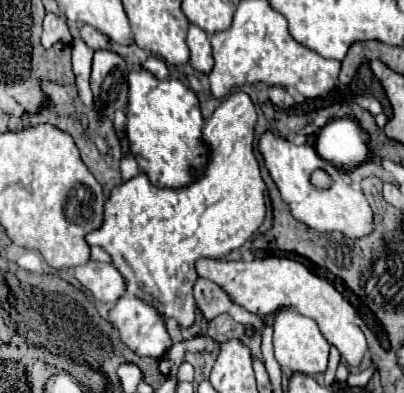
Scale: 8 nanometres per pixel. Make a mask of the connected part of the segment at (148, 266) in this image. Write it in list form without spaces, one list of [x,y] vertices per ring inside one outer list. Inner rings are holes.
[[[244,91],[230,93],[202,129],[202,139],[208,147],[208,161],[192,183],[178,189],[156,187],[148,181],[146,173],[138,173],[136,177],[112,189],[104,205],[104,221],[100,229],[86,235],[88,245],[98,245],[112,257],[112,265],[124,277],[126,291],[140,297],[142,301],[148,301],[148,305],[152,305],[160,317],[164,317],[164,321],[176,319],[180,327],[192,327],[196,323],[198,311],[192,293],[198,279],[194,263],[200,257],[226,257],[232,249],[244,245],[264,221],[264,181],[254,157],[254,123],[256,109],[252,99]]]

